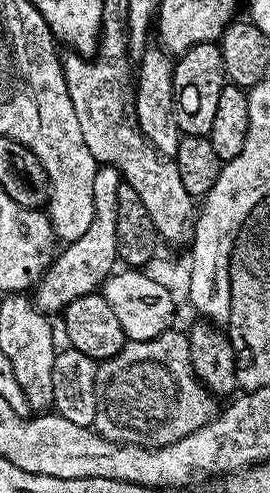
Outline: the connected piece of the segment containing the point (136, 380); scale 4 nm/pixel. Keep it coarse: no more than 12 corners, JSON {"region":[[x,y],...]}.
{"region":[[177,328],[126,341],[95,376],[92,429],[166,446],[214,421]]}

